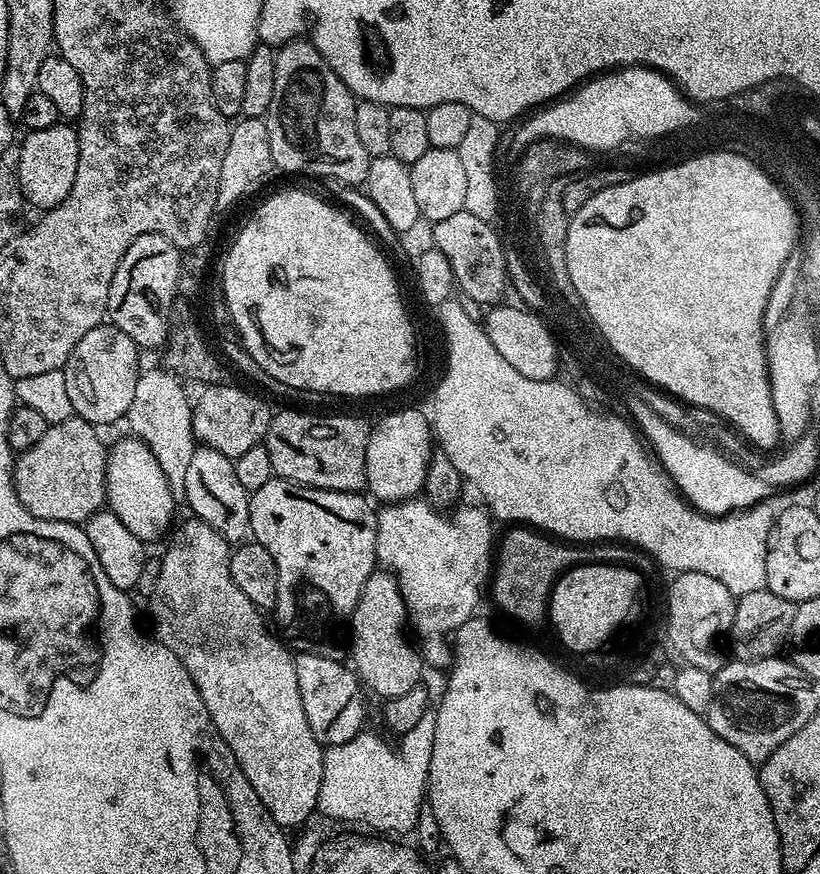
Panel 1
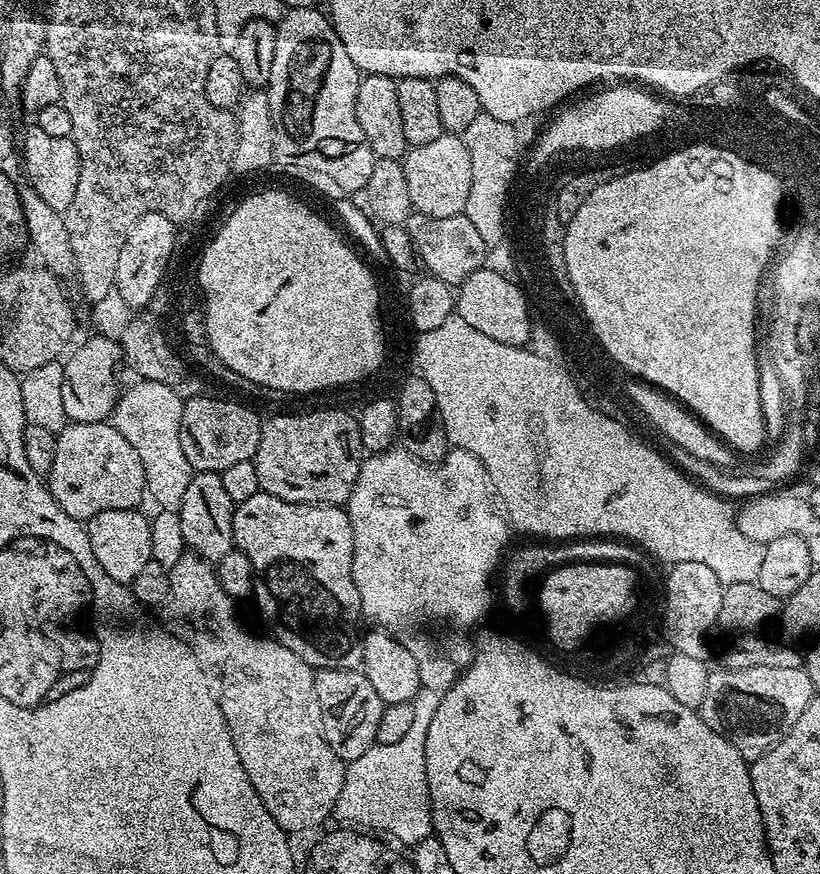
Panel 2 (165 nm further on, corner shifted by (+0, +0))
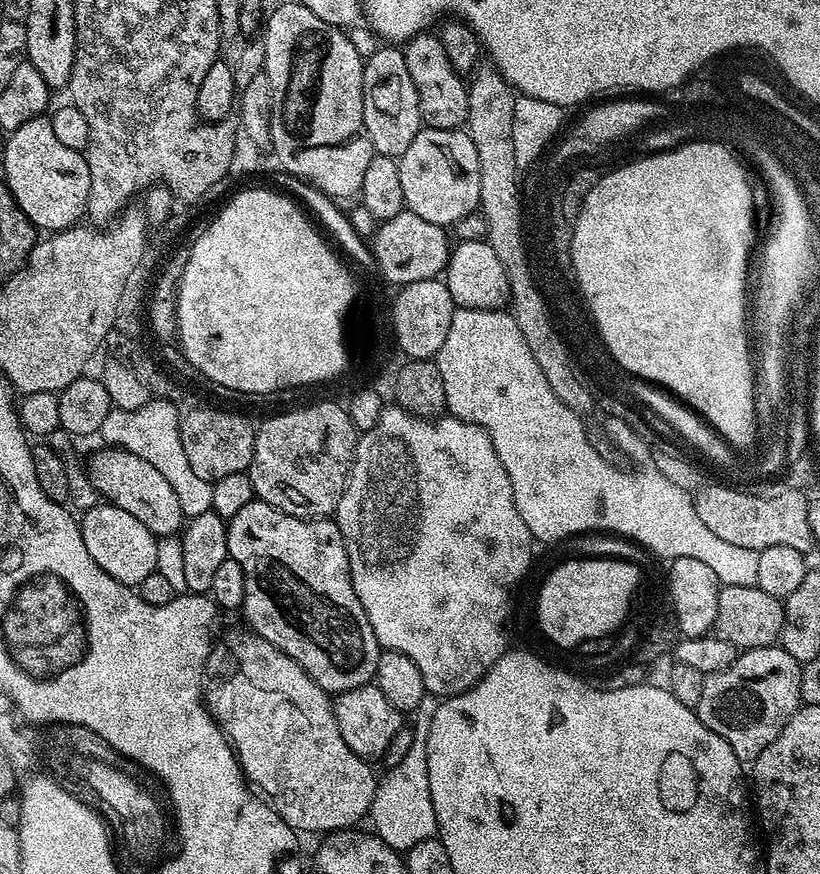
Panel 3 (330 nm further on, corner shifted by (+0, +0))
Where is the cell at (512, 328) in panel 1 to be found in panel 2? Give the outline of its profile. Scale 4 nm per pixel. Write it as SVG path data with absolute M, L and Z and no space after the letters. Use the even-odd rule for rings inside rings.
M487 266L470 274L458 285L454 296L454 312L460 319L474 326L474 330L482 330L486 338L494 338L494 342L524 346L534 336L529 300L523 287L515 279L495 273Z

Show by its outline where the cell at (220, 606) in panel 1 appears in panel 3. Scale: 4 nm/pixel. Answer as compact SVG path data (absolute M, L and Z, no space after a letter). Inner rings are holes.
M243 631L228 632L213 643L206 665L207 675L209 672L212 677L208 680L204 696L206 710L224 731L224 737L231 744L240 769L244 771L244 779L257 793L266 797L272 809L297 833L327 834L359 825L356 823L372 811L372 799L378 783L377 773L372 773L373 765L354 754L354 750L342 742L329 693L324 692L318 682L314 682L314 678L310 678L298 662L294 662L294 658L282 654L255 632Z

